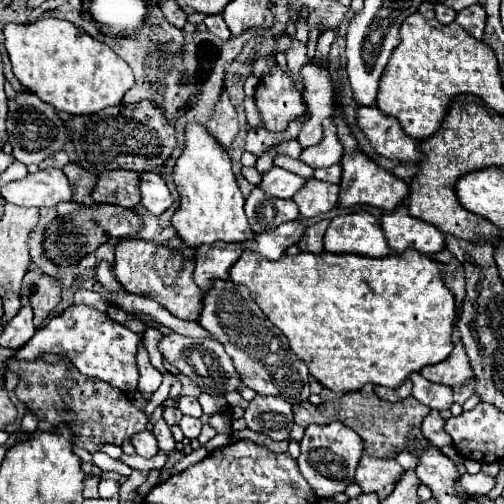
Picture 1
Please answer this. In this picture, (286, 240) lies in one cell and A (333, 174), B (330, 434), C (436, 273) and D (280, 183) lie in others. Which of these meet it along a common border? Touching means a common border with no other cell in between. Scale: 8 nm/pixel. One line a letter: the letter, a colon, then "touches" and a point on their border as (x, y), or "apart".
A: apart
B: apart
C: touches (266, 257)
D: apart

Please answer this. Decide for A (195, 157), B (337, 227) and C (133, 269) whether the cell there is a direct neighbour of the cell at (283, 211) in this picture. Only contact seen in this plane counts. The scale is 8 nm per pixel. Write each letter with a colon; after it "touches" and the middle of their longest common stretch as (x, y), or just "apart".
A: touches (247, 218)
B: apart
C: apart

